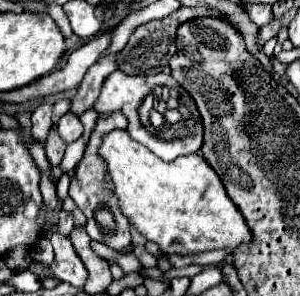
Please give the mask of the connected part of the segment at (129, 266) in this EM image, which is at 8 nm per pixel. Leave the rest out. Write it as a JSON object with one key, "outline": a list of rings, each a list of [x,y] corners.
{"outline":[[[127,253],[127,255],[119,255],[115,259],[111,259],[109,263],[119,263],[119,267],[125,271],[125,273],[139,273],[143,269],[143,265],[139,263],[139,259],[133,255],[133,253]]]}

